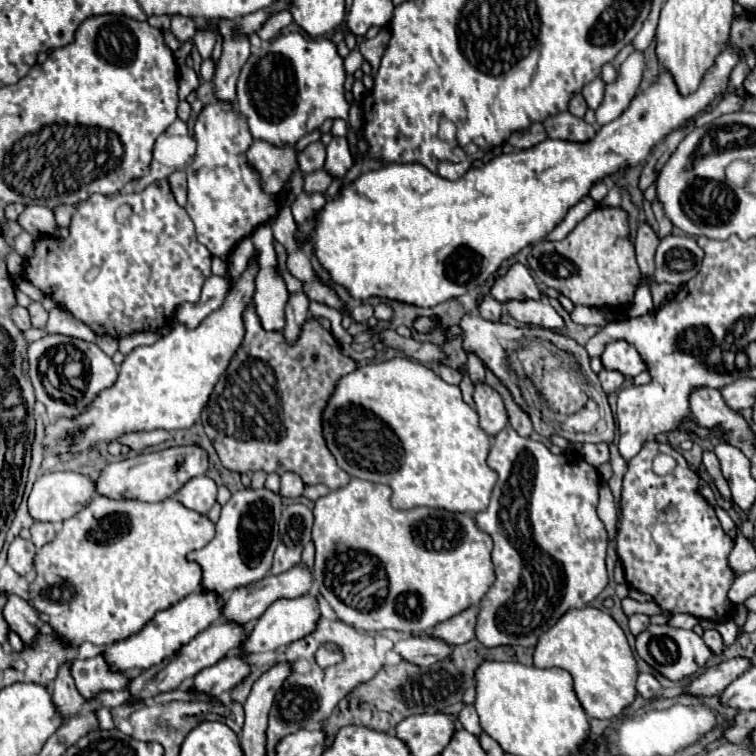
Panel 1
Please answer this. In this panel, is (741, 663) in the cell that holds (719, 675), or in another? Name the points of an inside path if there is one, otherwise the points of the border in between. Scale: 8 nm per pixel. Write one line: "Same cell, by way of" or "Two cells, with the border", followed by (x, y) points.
Same cell, by way of (720, 678)

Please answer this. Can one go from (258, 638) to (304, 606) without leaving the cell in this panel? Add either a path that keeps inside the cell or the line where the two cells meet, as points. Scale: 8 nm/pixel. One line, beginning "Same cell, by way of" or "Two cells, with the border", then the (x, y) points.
Same cell, by way of (265, 634)

